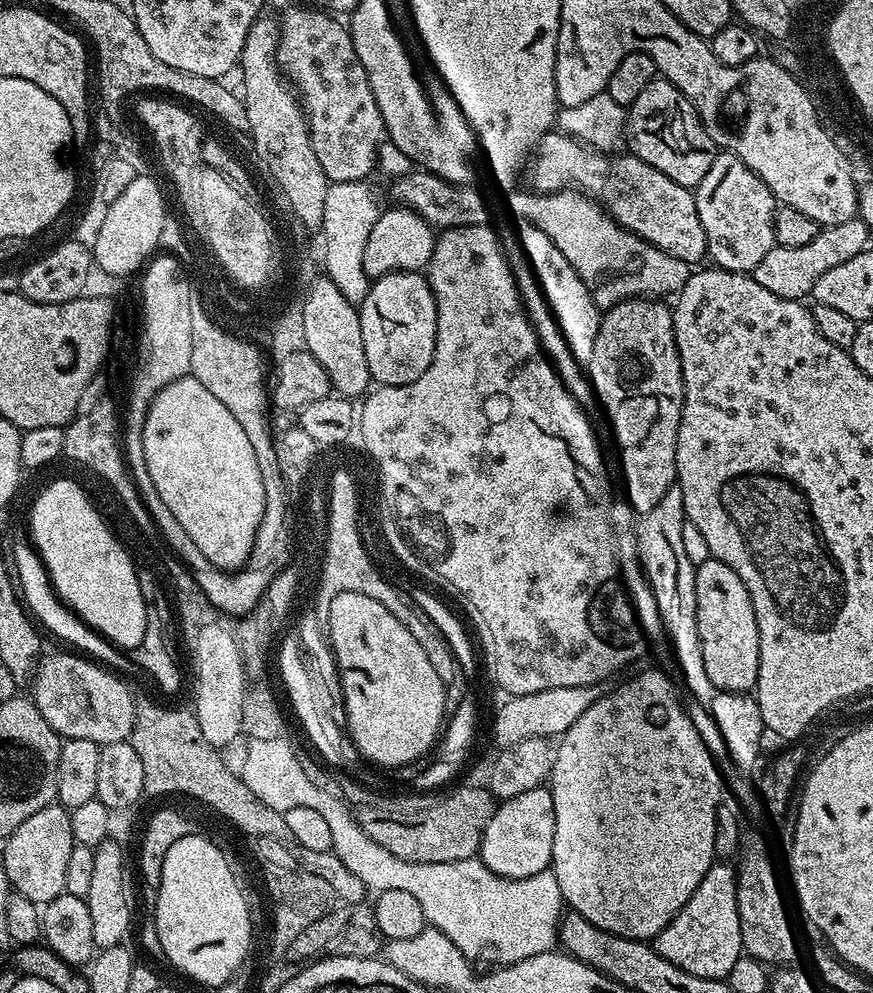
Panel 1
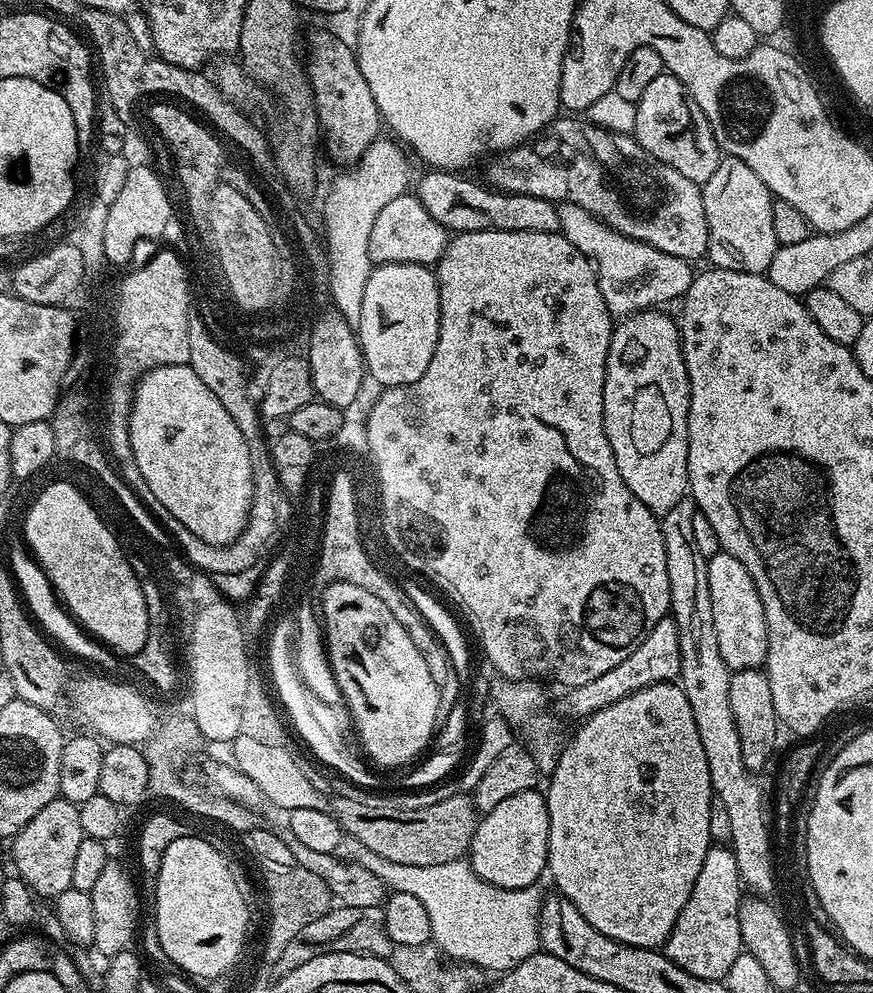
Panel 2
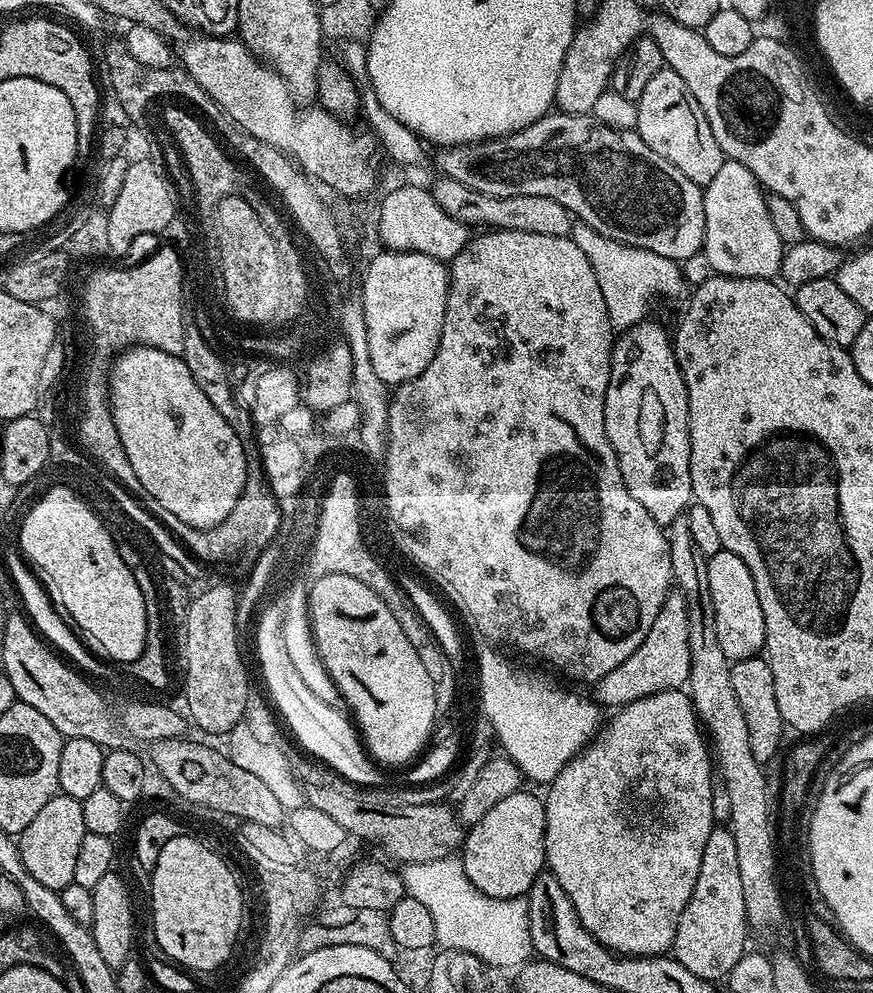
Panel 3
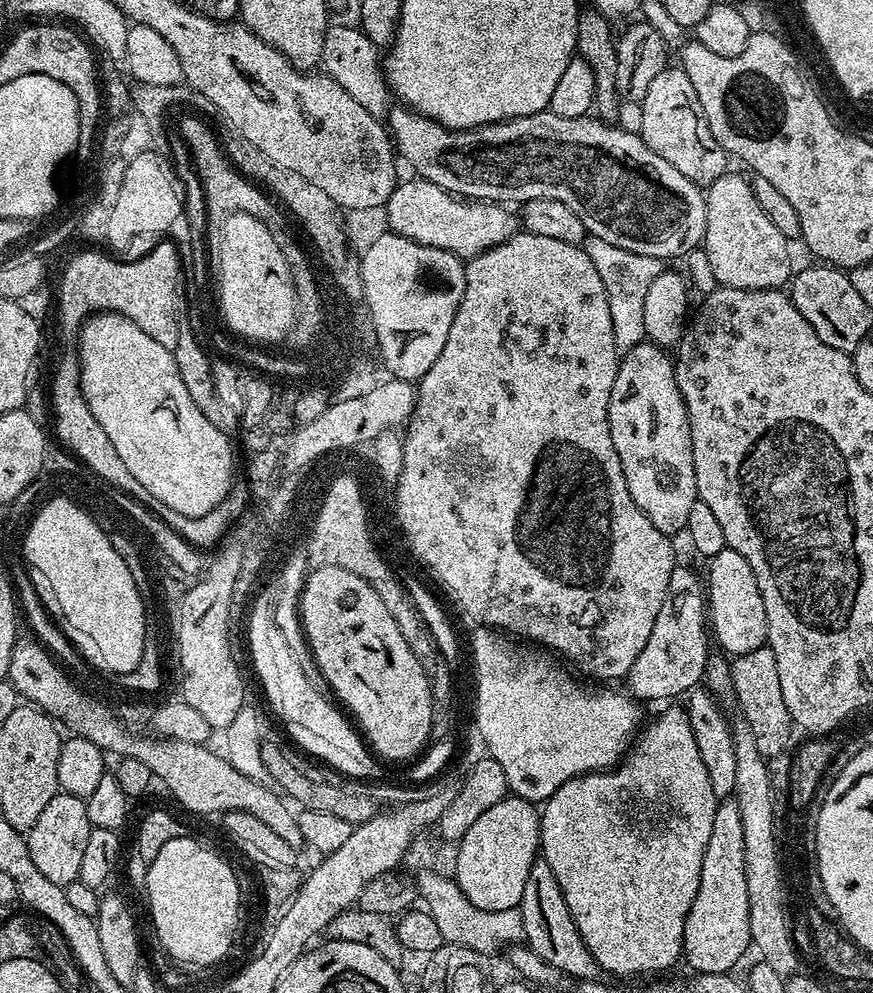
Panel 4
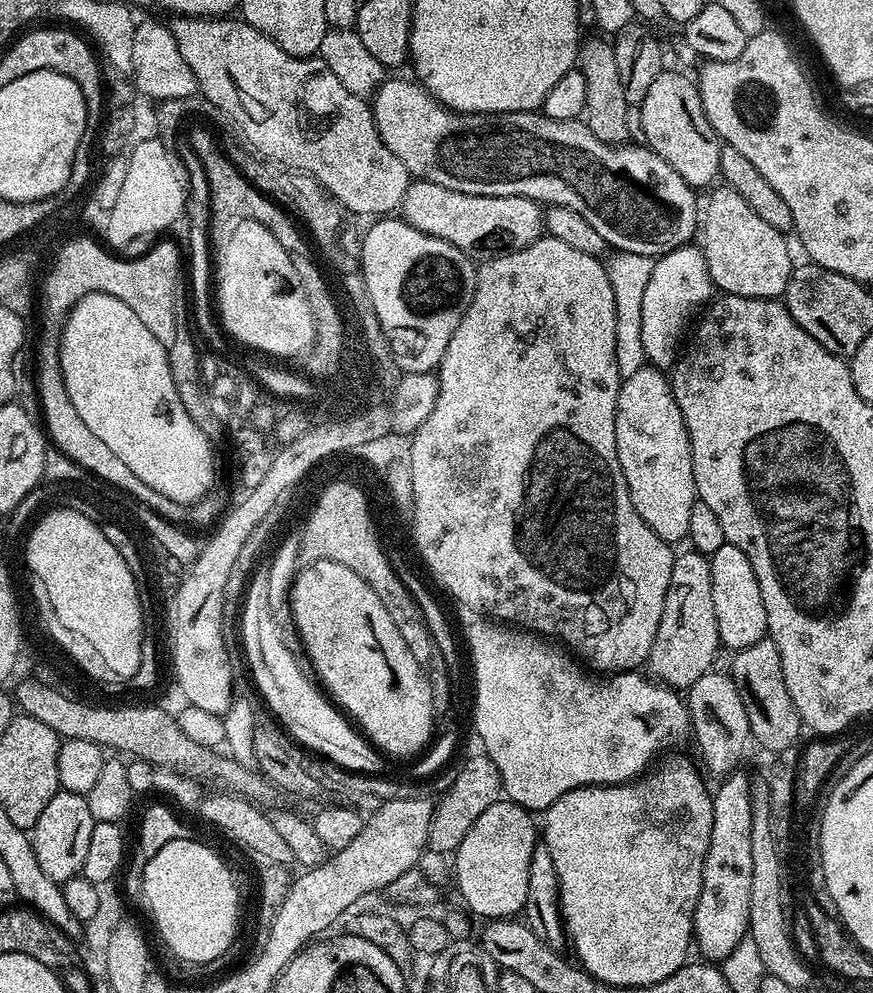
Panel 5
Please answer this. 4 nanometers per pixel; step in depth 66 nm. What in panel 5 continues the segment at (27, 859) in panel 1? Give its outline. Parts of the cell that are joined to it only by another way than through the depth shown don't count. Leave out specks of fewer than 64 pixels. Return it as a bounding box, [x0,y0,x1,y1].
[30,790,96,882]

